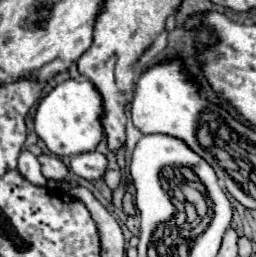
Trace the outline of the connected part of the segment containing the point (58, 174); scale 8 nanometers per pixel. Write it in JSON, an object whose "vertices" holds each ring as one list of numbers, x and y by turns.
{"vertices":[[40,154,38,162,42,164,42,174,48,180,64,180,68,176,68,168,64,166,64,162,54,156,54,154]]}

